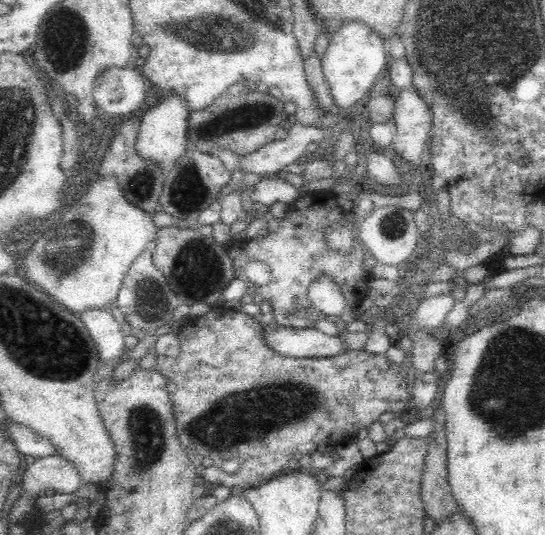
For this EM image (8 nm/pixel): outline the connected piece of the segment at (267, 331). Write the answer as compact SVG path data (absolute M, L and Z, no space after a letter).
M262 324L263 338L267 346L278 355L285 357L313 358L330 357L348 353L341 337L329 337L314 327L276 329Z

